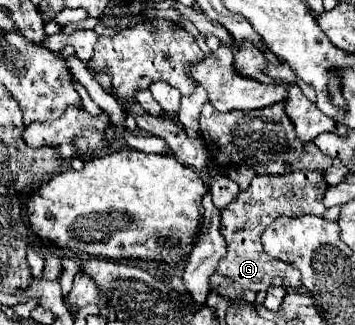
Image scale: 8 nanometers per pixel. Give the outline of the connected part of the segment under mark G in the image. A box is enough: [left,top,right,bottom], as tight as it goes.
[211,170,329,290]

